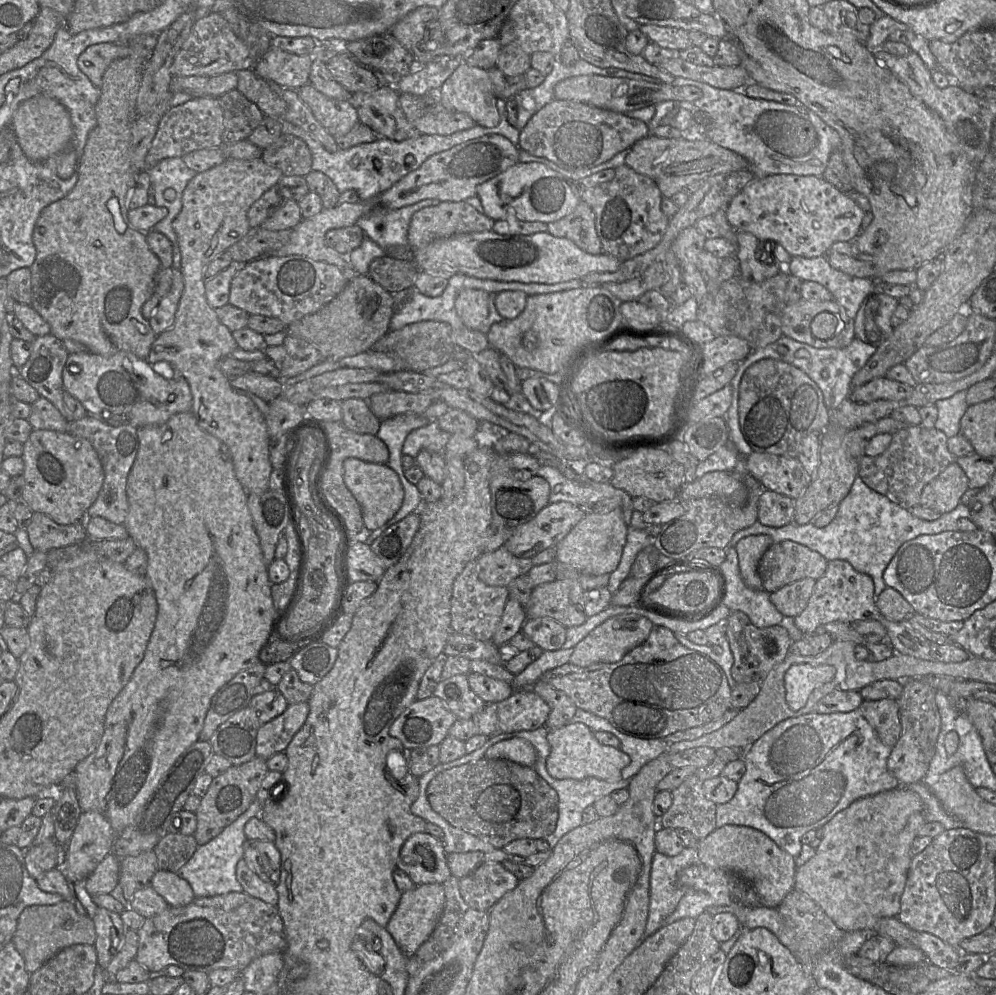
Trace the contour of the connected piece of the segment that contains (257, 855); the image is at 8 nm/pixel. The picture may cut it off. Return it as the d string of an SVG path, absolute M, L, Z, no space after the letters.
M246 839L243 850L247 866L263 881L276 886L280 880L281 855L275 844Z

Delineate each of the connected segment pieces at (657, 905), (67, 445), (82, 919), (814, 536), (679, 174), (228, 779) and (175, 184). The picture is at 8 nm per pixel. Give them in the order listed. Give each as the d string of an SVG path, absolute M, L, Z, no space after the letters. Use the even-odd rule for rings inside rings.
M684 847L675 856L655 851L650 871L647 923L642 940L664 926L664 920L675 910L687 891L678 881L680 871L696 863L699 863L697 847Z
M32 430L29 438L23 443L22 459L24 461L24 489L21 497L33 512L48 515L61 525L70 525L82 521L87 516L87 509L95 502L104 481L104 470L99 456L91 443L70 432L52 430Z
M63 900L54 905L32 905L25 908L18 918L12 941L25 961L27 972L31 974L61 950L72 945L94 945L95 940L93 920L79 914L71 901Z
M857 476L854 480L849 493L846 497L837 504L837 512L833 520L825 527L817 528L810 522L804 525L797 525L793 523L787 523L786 525L776 528L764 526L758 522L755 522L749 527L741 529L733 533L727 542L725 543L725 548L733 548L735 544L742 538L751 535L763 535L768 539L768 545L781 542L781 541L791 541L803 546L806 546L812 551L819 553L827 561L841 559L848 561L855 570L866 573L871 576L874 583L874 596L875 602L876 597L887 587L883 580L883 572L887 567L888 563L895 555L899 547L919 536L925 534L938 534L944 531L958 531L957 521L960 518L970 518L970 510L968 504L972 497L980 489L968 488L967 491L962 495L960 503L958 506L945 514L942 514L939 518L926 521L912 515L908 509L905 509L898 504L890 501L886 496L879 494L878 492L870 489L863 480Z
M654 134L638 140L630 148L625 164L635 172L651 178L662 196L667 198L682 191L684 186L692 182L704 181L719 173L749 169L749 163L743 156L709 139L660 138Z
M255 757L249 762L237 766L232 765L224 773L213 778L195 812L197 828L193 836L199 846L207 844L217 837L249 808L251 803L257 798L261 783L268 771L266 759Z
M171 157L159 161L148 170L148 173L151 180L151 188L153 189L153 205L164 207L168 210L167 216L159 221L153 230L164 234L171 241L173 247L172 267L180 270L181 253L172 223L182 209L183 192L197 172L188 168L182 157ZM168 188L172 188L175 191L175 198L172 201L167 201L163 195Z

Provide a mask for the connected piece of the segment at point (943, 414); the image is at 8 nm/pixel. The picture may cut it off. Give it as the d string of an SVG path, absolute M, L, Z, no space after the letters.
M966 391L938 400L933 405L938 411L934 428L942 431L948 438L960 434L961 418L969 407L966 401Z

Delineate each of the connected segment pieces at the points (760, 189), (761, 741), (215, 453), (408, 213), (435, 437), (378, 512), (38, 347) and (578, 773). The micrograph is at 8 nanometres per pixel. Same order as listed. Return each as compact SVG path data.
M773 174L747 184L728 204L726 217L736 231L749 232L759 241L772 240L791 256L813 258L825 256L836 242L853 241L862 231L864 213L846 194L822 176Z
M856 710L830 714L809 713L788 718L743 749L745 772L732 799L716 807L715 827L748 826L757 829L778 846L787 848L792 839L801 841L808 831L821 828L838 812L860 798L896 789L899 781L887 768L891 748L884 745L868 721Z
M192 412L173 415L161 425L146 425L137 429L139 449L127 478L128 515L123 525L137 548L147 554L148 563L145 576L150 580L155 592L158 612L152 634L148 641L143 660L133 672L130 681L109 705L104 723L104 733L98 748L79 762L73 772L73 786L76 789L82 812L95 811L102 814L111 824L115 834L119 834L135 819L162 777L173 766L180 755L199 740L211 699L237 673L259 661L259 652L269 640L274 638L273 626L275 610L271 598L271 582L267 575L259 538L252 516L247 506L247 492L236 478L231 455L226 445L199 427Z
M425 199L400 209L377 208L361 217L356 224L382 249L408 247L408 229L411 218L418 210L439 204L436 199Z
M436 420L410 432L404 440L402 454L415 458L421 450L442 453L450 434L443 431Z
M347 458L343 462L343 480L361 508L363 525L370 531L392 518L403 501L404 491L398 476L386 464Z
M49 333L38 336L32 342L32 350L27 362L16 374L29 383L41 397L48 399L68 423L75 421L63 401L65 392L62 373L69 352L63 341Z
M564 723L557 728L546 731L549 754L545 760L542 776L555 779L585 779L592 778L605 781L616 781L616 772L626 767L630 758L614 747L601 746L590 734L575 723Z

